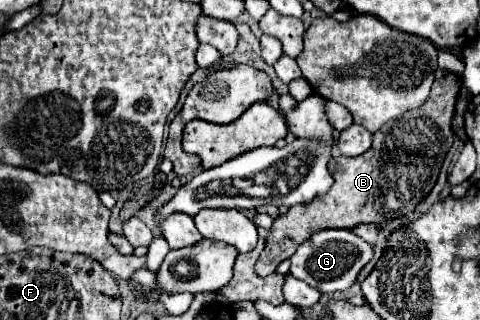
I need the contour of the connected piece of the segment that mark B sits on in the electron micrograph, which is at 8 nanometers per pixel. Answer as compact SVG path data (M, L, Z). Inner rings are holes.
M437 69L429 99L419 109L383 125L383 129L373 135L373 145L367 153L357 157L333 157L329 161L329 169L335 179L333 187L325 195L315 197L305 205L295 205L285 215L277 217L277 223L271 227L267 237L267 249L257 261L257 273L273 273L277 265L291 257L315 231L339 227L351 229L361 223L379 223L411 213L415 205L433 189L443 159L453 145L451 121L461 85L461 75Z

